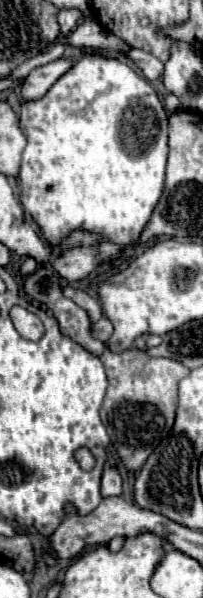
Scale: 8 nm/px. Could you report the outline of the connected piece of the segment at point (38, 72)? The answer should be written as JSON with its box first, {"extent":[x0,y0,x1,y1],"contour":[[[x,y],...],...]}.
{"extent":[22,59,74,101],"contour":[[[58,59],[58,61],[52,61],[48,65],[42,65],[38,69],[34,69],[24,85],[22,85],[22,97],[26,101],[30,99],[40,99],[46,95],[46,91],[72,67],[74,63],[70,59]]]}

